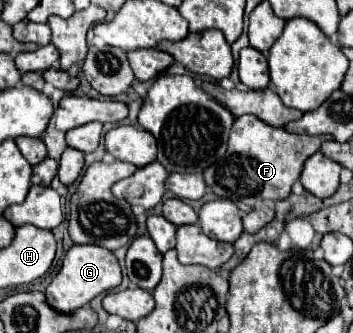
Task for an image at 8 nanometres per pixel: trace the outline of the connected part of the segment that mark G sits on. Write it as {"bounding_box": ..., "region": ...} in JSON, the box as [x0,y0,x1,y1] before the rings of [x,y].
{"bounding_box":[46,244,122,314],"region":[[[84,244],[84,246],[72,246],[64,260],[62,260],[62,268],[56,274],[56,278],[50,282],[50,286],[46,288],[46,302],[64,314],[74,312],[80,306],[86,306],[92,298],[96,298],[102,292],[108,292],[112,288],[116,288],[122,282],[122,272],[120,272],[120,264],[116,260],[116,256],[96,244]]]}

